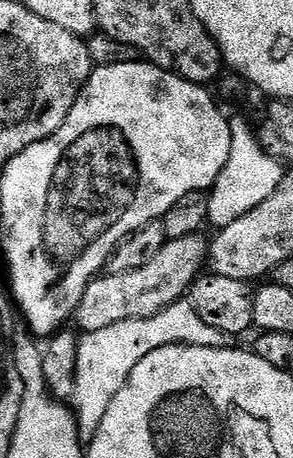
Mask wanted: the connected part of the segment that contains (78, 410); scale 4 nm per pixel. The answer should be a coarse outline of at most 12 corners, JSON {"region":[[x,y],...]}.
{"region":[[186,299],[80,339],[69,399],[90,442],[137,362],[170,344],[231,350]]}

